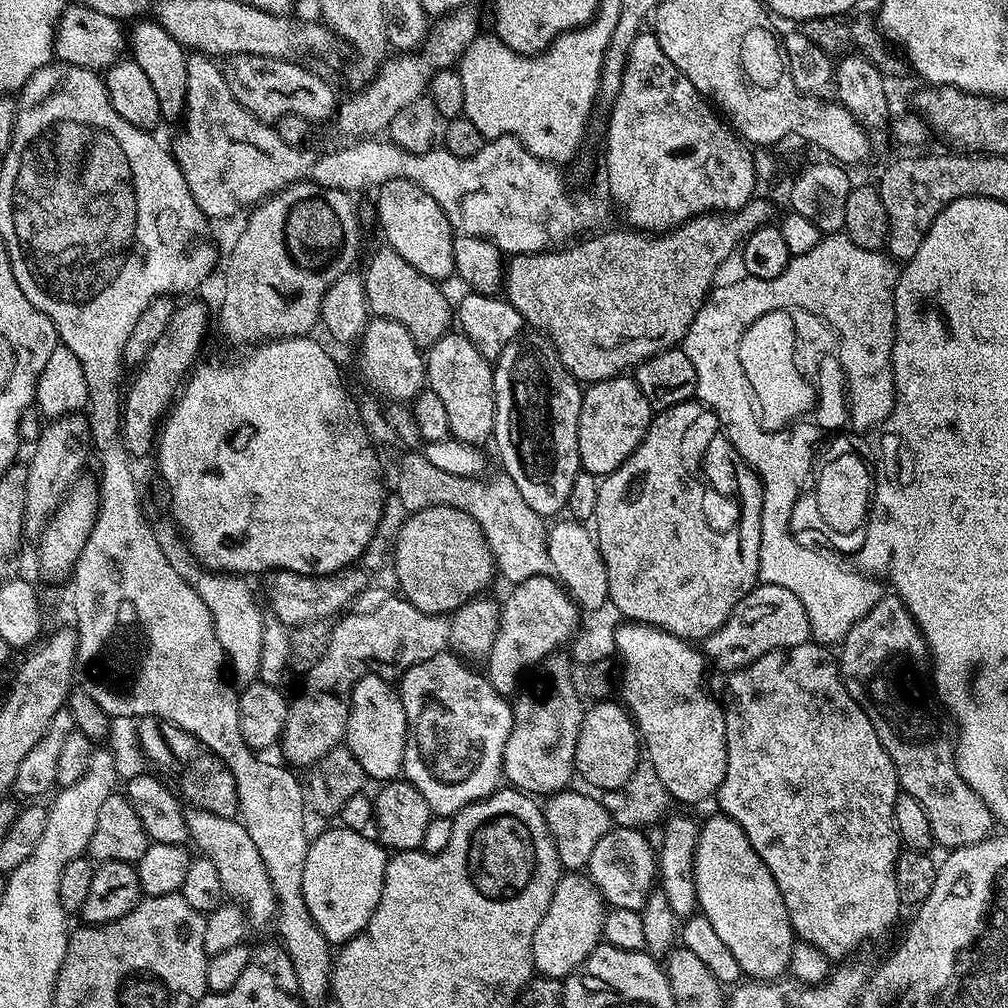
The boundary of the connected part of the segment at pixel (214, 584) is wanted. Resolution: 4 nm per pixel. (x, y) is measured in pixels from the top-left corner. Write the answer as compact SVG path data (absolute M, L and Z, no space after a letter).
M205 571L200 575L204 576L194 580L194 587L202 602L206 604L206 610L210 612L216 637L227 663L229 665L232 663L232 672L237 680L235 683L240 686L257 683L260 674L262 626L265 613L260 612L259 606L256 605L256 596L252 593L251 586L244 581L247 579L236 574Z

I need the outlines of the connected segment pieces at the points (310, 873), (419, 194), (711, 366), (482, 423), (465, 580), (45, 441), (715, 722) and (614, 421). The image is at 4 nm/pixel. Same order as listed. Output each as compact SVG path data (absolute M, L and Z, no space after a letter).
M335 827L326 829L308 845L306 867L302 870L302 898L314 926L322 930L328 943L343 946L368 925L378 898L382 898L389 853L371 835Z
M388 180L379 185L376 196L376 216L384 231L387 247L393 248L414 270L426 274L426 278L437 282L453 279L456 271L454 262L454 233L442 206L409 180Z
M845 234L837 235L835 238L828 238L823 241L819 248L810 250L801 256L791 257L786 266L786 270L782 270L782 274L778 274L778 278L770 278L763 280L762 278L754 278L750 275L745 275L744 280L736 280L733 284L724 284L713 287L712 291L708 293L704 305L698 310L698 314L694 318L694 322L690 322L688 332L684 335L682 347L686 358L690 358L691 364L694 366L694 374L698 374L698 382L696 383L695 399L703 404L705 408L710 409L718 418L718 422L722 427L724 436L734 446L734 450L738 450L738 454L744 459L756 477L760 480L762 486L762 538L760 539L760 578L759 583L773 584L774 586L786 586L786 590L794 593L797 605L808 615L808 628L812 631L811 639L821 646L836 646L844 639L845 634L849 632L859 620L866 618L866 614L870 614L870 610L874 610L874 606L878 601L876 597L876 588L881 584L881 581L874 576L867 576L864 580L860 580L860 576L847 576L845 572L840 572L830 563L829 560L821 559L820 556L806 554L802 550L802 546L792 544L792 540L788 540L788 528L784 528L784 524L788 524L788 508L792 508L792 500L796 500L796 488L800 488L800 480L804 480L804 472L808 472L808 456L812 456L812 440L822 440L821 429L817 428L812 422L796 422L787 428L779 430L769 430L764 427L763 423L758 419L757 413L754 411L753 405L750 403L750 393L748 391L748 383L746 382L746 374L742 370L742 362L738 358L738 346L740 341L744 338L744 332L754 322L754 318L762 318L762 314L766 314L766 310L778 310L779 307L802 307L807 306L814 309L823 309L823 313L830 318L839 320L842 328L841 338L846 345L846 354L848 355L848 362L850 368L850 375L852 381L852 396L854 397L855 411L854 418L851 420L851 427L856 427L858 431L864 432L867 428L873 430L879 429L883 425L884 420L892 413L892 407L896 401L896 391L894 390L894 370L892 369L892 347L894 346L894 338L896 337L896 311L894 310L894 298L896 297L896 282L898 279L898 268L895 263L883 251L871 252L868 249L863 249L856 246Z
M449 330L426 352L426 384L446 409L450 436L462 443L479 446L493 439L496 431L496 399L492 381L493 365L474 347L474 342L459 330Z
M432 504L408 516L398 534L395 558L395 583L400 586L403 599L409 600L419 612L428 612L432 616L451 614L466 602L475 600L487 589L484 587L491 582L492 572L494 576L492 552L478 522L474 522L470 514L445 504Z
M80 412L72 413L71 416L59 417L57 422L47 423L31 452L32 458L27 463L26 510L23 516L25 535L36 538L44 531L70 485L83 473L87 460L89 463L92 451L87 417Z
M635 622L623 623L616 629L615 634L616 656L620 658L622 666L622 697L625 707L632 713L633 720L636 722L638 734L641 738L648 762L654 766L658 778L662 779L662 784L666 786L672 798L677 802L686 804L696 804L712 797L719 791L726 774L726 758L728 751L725 744L725 714L721 701L717 701L710 692L704 674L705 659L701 651L694 647L689 641L684 641L676 635L661 630L661 628L650 627L648 624L638 624Z
M621 374L587 385L580 398L578 418L581 469L597 478L606 477L618 470L618 466L622 466L622 462L634 454L653 419L654 410L646 402L642 390L638 390L635 379Z

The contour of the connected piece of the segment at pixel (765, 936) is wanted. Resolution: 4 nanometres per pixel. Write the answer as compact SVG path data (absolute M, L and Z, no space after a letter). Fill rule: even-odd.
M715 814L700 824L694 858L694 878L699 911L710 918L718 938L734 954L741 973L756 982L779 980L788 972L794 933L786 902L774 882L774 874L758 858L746 830L729 816Z

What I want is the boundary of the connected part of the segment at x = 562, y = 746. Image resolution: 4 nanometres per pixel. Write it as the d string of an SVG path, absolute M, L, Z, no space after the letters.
M568 678L554 681L541 696L535 696L532 692L526 693L525 696L517 695L512 704L510 738L506 738L504 747L503 779L511 787L527 792L533 798L547 798L556 792L565 791L571 785L568 783L574 780L578 734L582 730L585 711L585 701L581 700Z

